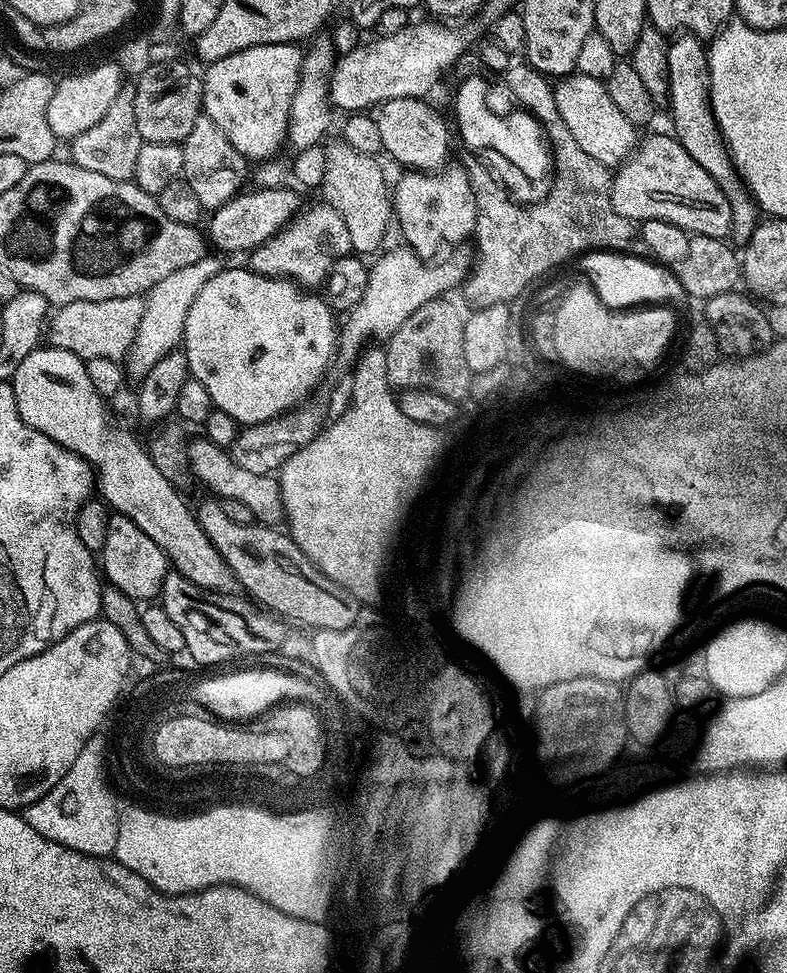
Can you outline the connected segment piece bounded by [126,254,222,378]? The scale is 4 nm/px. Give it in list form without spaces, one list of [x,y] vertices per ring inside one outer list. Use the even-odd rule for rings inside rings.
[[[205,254],[200,260],[190,262],[190,266],[182,266],[172,274],[166,274],[162,282],[158,282],[146,293],[143,297],[144,309],[138,322],[135,343],[126,357],[126,372],[129,377],[141,378],[157,360],[183,341],[184,322],[190,302],[194,300],[198,290],[220,271],[222,263],[220,264],[219,258]]]

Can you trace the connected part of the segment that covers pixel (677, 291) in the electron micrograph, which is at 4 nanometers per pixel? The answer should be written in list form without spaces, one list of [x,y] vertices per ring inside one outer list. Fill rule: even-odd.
[[[593,249],[579,257],[583,272],[590,276],[589,283],[604,305],[629,308],[644,303],[672,302],[668,300],[680,302],[687,299],[687,292],[671,269],[651,259],[648,261],[626,253],[620,250]]]

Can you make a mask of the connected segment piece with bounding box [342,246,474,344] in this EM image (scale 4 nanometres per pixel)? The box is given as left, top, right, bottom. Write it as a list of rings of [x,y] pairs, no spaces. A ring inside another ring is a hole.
[[[385,247],[375,257],[377,260],[371,261],[368,278],[364,281],[364,292],[360,295],[359,302],[347,313],[348,321],[342,324],[342,336],[344,334],[352,344],[360,343],[367,336],[387,337],[392,329],[422,302],[443,297],[451,288],[459,289],[474,259],[473,253],[468,251],[456,252],[441,264],[432,264],[436,262],[408,264],[409,249],[399,247]]]

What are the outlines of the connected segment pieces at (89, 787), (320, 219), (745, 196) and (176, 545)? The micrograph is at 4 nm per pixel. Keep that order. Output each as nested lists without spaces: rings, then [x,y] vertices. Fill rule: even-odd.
[[[87,740],[63,778],[45,796],[23,809],[22,815],[35,832],[50,842],[58,842],[87,856],[108,858],[116,849],[118,807],[112,797],[113,789],[106,783],[102,761],[94,758],[95,754]]]
[[[326,202],[319,203],[309,208],[301,207],[283,228],[277,229],[274,235],[247,253],[247,267],[263,276],[283,276],[295,280],[308,290],[323,285],[328,267],[337,257],[349,251],[350,234],[346,234],[346,222],[342,222],[342,214],[338,214],[338,210]]]
[[[681,30],[675,33],[668,41],[666,66],[668,67],[666,105],[668,104],[669,110],[672,111],[671,131],[686,150],[686,154],[690,154],[690,158],[694,158],[694,162],[698,162],[702,170],[712,175],[714,182],[718,182],[718,186],[731,200],[731,239],[739,242],[748,241],[758,221],[758,205],[744,185],[744,179],[736,171],[736,163],[732,161],[732,155],[728,152],[728,143],[725,142],[712,113],[712,103],[708,97],[708,54],[705,41],[692,32]]]
[[[38,346],[26,354],[10,381],[22,422],[82,457],[94,473],[94,488],[99,499],[115,515],[130,518],[130,522],[166,554],[175,571],[208,592],[231,593],[237,587],[236,579],[205,538],[193,511],[186,508],[176,493],[177,485],[162,478],[158,466],[154,466],[148,456],[147,447],[136,441],[134,433],[119,428],[108,417],[105,397],[94,390],[84,362],[78,354],[70,354],[70,350],[51,346]]]

